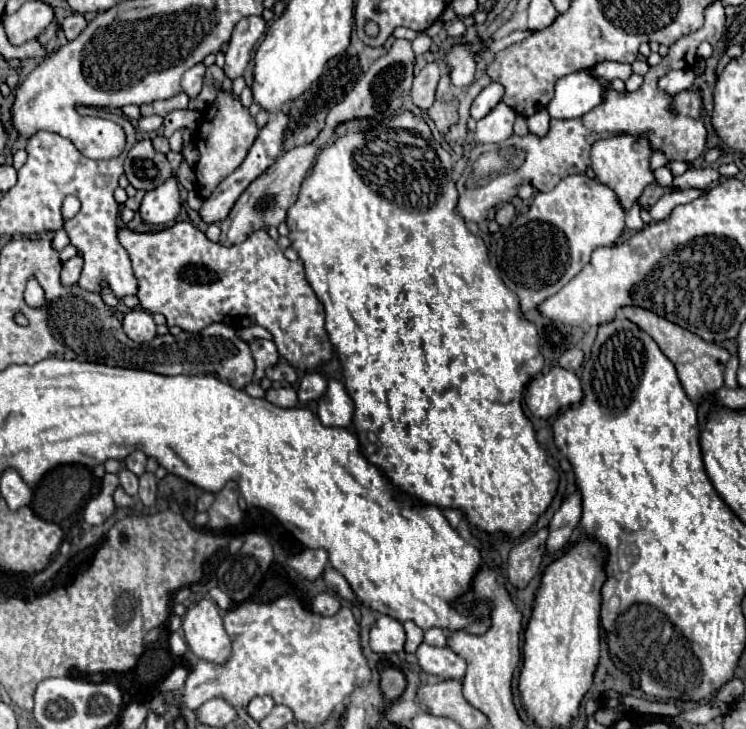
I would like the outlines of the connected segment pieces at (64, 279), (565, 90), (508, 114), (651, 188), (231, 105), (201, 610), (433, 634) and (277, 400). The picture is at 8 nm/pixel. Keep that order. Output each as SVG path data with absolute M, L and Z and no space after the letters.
M75 256L67 262L63 262L63 268L61 268L61 284L63 286L75 286L79 282L79 276L81 276L81 266L83 266L83 258L81 256Z
M589 70L567 74L559 78L559 84L555 86L555 96L547 104L547 112L551 118L579 118L591 108L599 106L607 90L615 90L621 94L627 92L623 80L601 84L597 78L591 76Z
M499 102L485 118L477 122L475 130L475 140L481 144L497 144L507 140L513 134L513 122L515 122L515 112Z
M653 182L653 184L649 184L649 186L643 190L643 194L639 196L639 206L641 206L643 210L651 210L651 206L653 206L663 194L667 194L667 192L673 192L673 188L671 188L671 186L659 186L657 182Z
M219 90L215 102L207 108L199 128L197 128L197 150L199 150L199 162L195 164L195 176L199 196L207 200L211 192L217 188L217 184L229 176L243 160L247 150L251 148L255 136L257 136L257 122L255 116L251 116L249 108L241 104L239 98L233 96L233 92Z
M199 600L183 616L183 636L197 658L223 664L231 656L231 640L223 628L221 610L213 600Z
M431 628L425 632L425 642L429 646L447 646L447 638L449 638L449 632L441 628Z
M289 386L289 388L269 388L265 390L265 398L281 408L291 408L297 404L297 392Z

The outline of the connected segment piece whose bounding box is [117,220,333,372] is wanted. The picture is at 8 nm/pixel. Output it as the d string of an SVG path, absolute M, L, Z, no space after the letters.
M175 222L159 232L133 232L121 228L117 232L121 246L127 250L133 274L139 282L137 298L147 312L159 312L167 318L167 326L179 326L187 332L201 332L213 322L225 322L229 326L257 324L273 334L279 354L297 370L313 370L331 358L331 342L325 330L325 310L305 278L303 262L291 262L283 256L277 242L265 232L253 232L245 242L223 246L207 240L207 236L191 222Z

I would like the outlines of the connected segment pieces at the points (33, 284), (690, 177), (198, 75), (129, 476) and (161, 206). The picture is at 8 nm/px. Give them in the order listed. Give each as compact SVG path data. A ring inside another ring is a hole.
M35 278L29 279L24 292L24 298L26 303L34 308L47 304L44 291Z
M689 168L685 174L677 176L673 180L675 190L685 190L685 188L709 188L721 178L718 170L713 168Z
M199 62L199 64L195 64L193 68L189 68L189 70L183 74L181 88L183 88L183 92L185 92L189 98L195 98L195 96L201 92L201 84L203 84L205 70L207 70L205 64Z
M127 468L119 470L119 484L123 486L123 490L125 490L129 496L137 496L137 490L139 490L139 478L137 478L131 470L127 470Z
M171 176L161 186L149 190L141 204L141 218L149 224L169 224L181 210L181 196L177 178Z

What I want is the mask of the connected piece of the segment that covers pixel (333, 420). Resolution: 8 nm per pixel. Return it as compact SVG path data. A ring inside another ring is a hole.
M335 378L327 380L327 390L319 398L317 414L319 414L319 420L323 426L339 426L339 428L351 426L353 400L349 398L349 394L345 392L345 388L339 380L335 380Z

